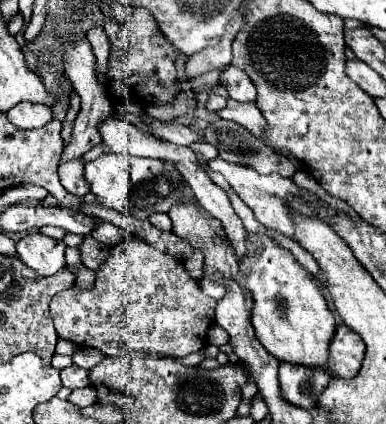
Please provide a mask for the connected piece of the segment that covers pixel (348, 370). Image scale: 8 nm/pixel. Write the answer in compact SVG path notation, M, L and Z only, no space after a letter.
M345 324L337 326L335 336L331 338L329 344L329 360L327 360L327 368L331 376L333 378L357 376L363 356L365 356L363 340L355 332L349 332Z

